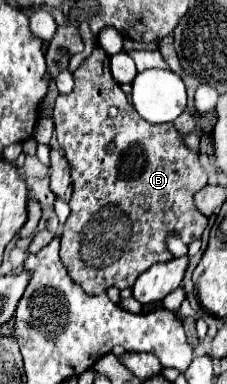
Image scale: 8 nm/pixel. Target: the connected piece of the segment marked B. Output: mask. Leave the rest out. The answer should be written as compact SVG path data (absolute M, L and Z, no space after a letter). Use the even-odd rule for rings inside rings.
M95 46L93 54L73 72L75 76L75 88L71 94L67 96L57 96L55 100L55 108L53 108L53 122L55 122L55 134L57 134L57 140L59 144L63 146L65 150L65 158L71 166L71 178L73 178L73 198L69 202L71 206L71 214L67 218L67 222L63 224L63 234L61 234L61 260L71 276L71 280L75 284L79 284L87 294L101 294L105 292L109 286L117 286L119 290L121 288L131 288L137 280L137 276L141 272L145 272L151 264L157 264L157 262L167 262L173 258L173 254L169 252L167 248L167 238L171 234L177 234L185 244L191 244L195 238L199 238L207 226L207 218L195 208L193 204L193 194L199 192L205 184L207 184L207 172L205 168L201 166L199 162L199 150L193 150L185 144L185 138L183 134L173 126L173 124L149 124L147 120L143 120L135 108L129 104L125 92L119 88L119 84L115 82L115 78L111 76L111 70L109 70L109 56L99 48ZM109 142L115 142L115 152L113 154L107 154L105 152L105 146Z

